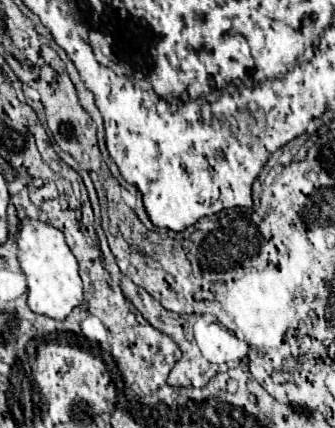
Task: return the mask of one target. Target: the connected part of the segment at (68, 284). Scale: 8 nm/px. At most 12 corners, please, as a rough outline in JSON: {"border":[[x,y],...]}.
{"border":[[48,222],[18,224],[34,314],[64,320],[82,302],[78,262]]}

